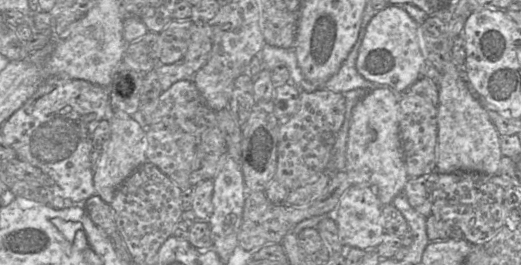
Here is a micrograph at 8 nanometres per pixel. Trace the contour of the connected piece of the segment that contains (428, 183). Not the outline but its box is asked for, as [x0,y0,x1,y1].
[402,171,437,218]

